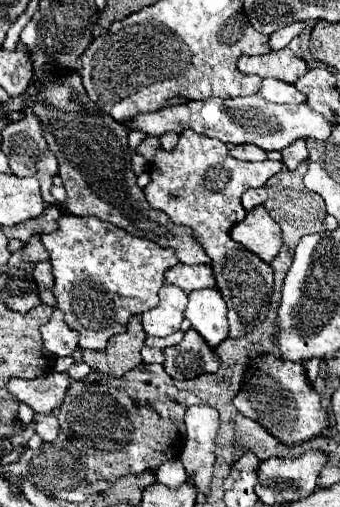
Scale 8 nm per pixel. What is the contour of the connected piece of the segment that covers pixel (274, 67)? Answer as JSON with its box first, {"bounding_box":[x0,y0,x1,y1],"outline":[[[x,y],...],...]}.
{"bounding_box":[237,47,308,84],"outline":[[[288,47],[265,56],[241,56],[237,60],[237,68],[243,74],[257,74],[261,78],[269,76],[289,84],[295,84],[308,70],[305,61],[295,56]]]}

